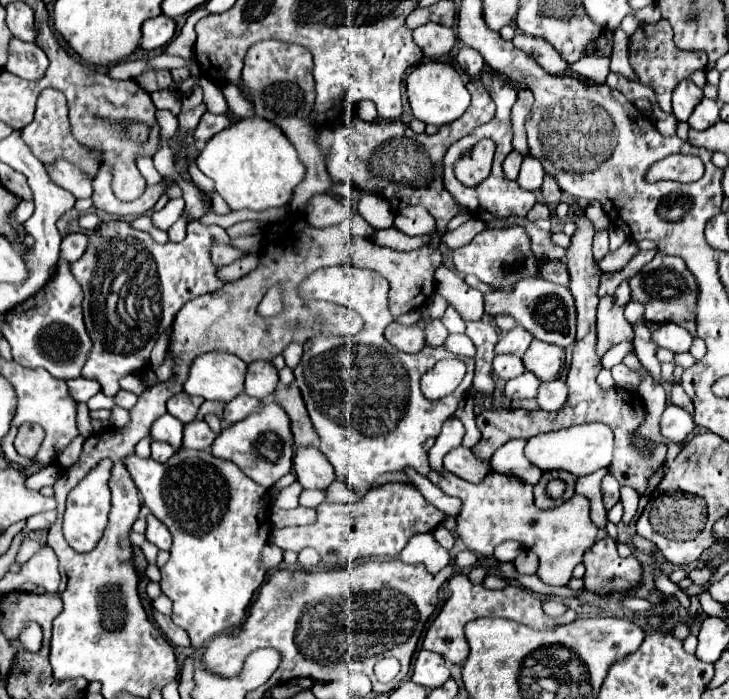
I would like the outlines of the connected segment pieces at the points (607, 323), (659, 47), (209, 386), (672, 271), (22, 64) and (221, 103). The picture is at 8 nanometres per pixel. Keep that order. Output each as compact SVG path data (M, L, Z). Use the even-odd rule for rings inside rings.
M605 296L599 300L597 310L597 332L607 332L597 336L597 354L605 354L607 348L619 342L633 340L633 328L623 316L623 306L615 304L615 296Z
M659 20L655 24L643 24L629 38L629 62L637 80L645 86L651 86L657 94L657 104L663 112L671 112L671 92L681 82L687 80L695 70L703 70L707 66L705 52L683 52L673 42L673 30L667 20Z
M207 352L195 358L183 388L187 394L205 400L229 402L243 392L245 372L247 364L241 358L225 352Z
M657 252L655 258L637 276L629 278L629 286L633 290L633 300L645 306L645 318L649 322L675 322L695 336L695 308L699 286L695 286L695 278L687 270L683 260Z
M11 38L9 42L9 56L5 68L23 78L23 80L39 80L42 78L49 66L49 60L33 42L23 42L19 38ZM39 74L39 76L37 76Z
M201 78L201 86L203 86L203 92L205 92L205 106L209 112L227 112L229 106L227 106L227 100L221 92L221 88L217 88L211 80L205 80Z

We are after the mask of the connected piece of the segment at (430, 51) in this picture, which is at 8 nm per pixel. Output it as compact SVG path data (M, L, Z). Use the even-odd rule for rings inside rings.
M425 24L413 30L413 38L427 58L441 58L455 44L455 30L439 24Z

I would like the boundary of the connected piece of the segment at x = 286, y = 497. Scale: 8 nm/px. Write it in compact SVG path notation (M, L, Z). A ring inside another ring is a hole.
M293 482L291 486L287 486L287 488L283 488L281 492L279 492L279 496L277 496L277 500L275 500L275 506L279 506L279 508L297 508L299 506L299 494L301 494L301 484L299 482Z

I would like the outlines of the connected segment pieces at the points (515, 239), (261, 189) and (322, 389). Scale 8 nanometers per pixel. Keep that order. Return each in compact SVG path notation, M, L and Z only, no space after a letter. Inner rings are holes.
M521 226L505 228L505 230L483 230L479 232L467 246L453 250L455 270L461 274L475 274L481 282L489 284L493 290L511 292L513 284L521 280L521 276L545 278L561 286L569 286L567 264L563 262L543 262L531 252L531 240Z
M259 116L241 118L213 136L197 156L197 166L215 182L215 190L231 210L267 210L285 206L289 204L295 186L305 176L297 150L283 130Z
M333 266L319 268L299 284L299 296L311 290L331 290L331 302L345 304L361 314L365 326L359 334L349 338L319 336L309 340L305 354L293 370L295 384L301 390L313 428L321 440L321 452L335 468L337 480L345 482L359 498L377 484L377 478L413 468L417 474L429 474L429 460L425 442L441 434L441 426L449 420L459 400L465 398L473 382L475 364L471 358L457 356L445 346L425 346L419 354L407 354L391 346L383 330L391 324L387 308L389 282L367 268ZM443 358L459 358L467 366L467 374L459 388L445 396L445 400L431 402L421 394L419 378Z

